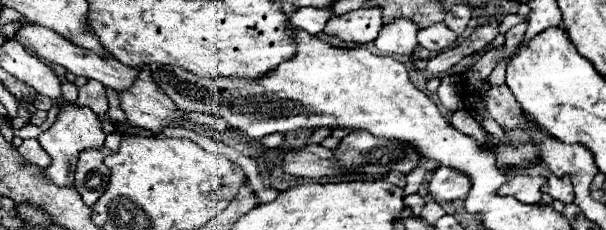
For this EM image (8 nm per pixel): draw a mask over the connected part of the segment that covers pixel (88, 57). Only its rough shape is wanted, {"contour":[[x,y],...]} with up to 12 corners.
{"contour":[[26,24],[24,48],[118,92],[140,74],[50,28]]}

